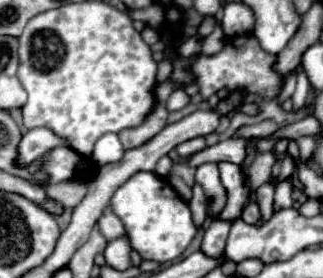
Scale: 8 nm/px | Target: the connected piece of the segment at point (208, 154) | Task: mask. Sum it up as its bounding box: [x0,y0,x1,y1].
[187,137,249,167]

